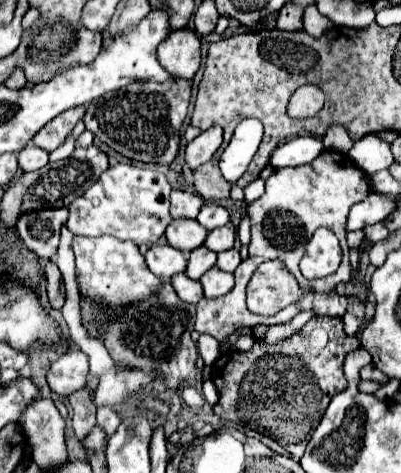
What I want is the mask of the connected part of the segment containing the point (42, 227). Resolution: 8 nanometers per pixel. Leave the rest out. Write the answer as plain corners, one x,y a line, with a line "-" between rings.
42,209
26,213
18,219
16,229
26,247
42,259
52,259
58,249
60,229
68,219
68,209

